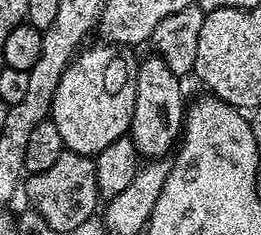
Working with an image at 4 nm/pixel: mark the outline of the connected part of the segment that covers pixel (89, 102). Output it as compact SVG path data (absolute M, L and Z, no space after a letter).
M108 42L99 43L93 48L85 47L61 73L60 81L56 83L56 89L52 95L50 109L51 122L58 128L58 134L62 138L65 149L90 157L95 157L96 153L106 150L110 142L129 135L135 106L134 72L131 67L128 69L127 58L120 53L123 51L119 47Z

